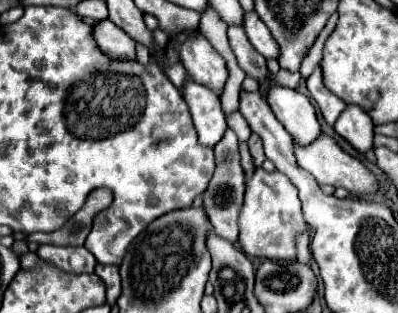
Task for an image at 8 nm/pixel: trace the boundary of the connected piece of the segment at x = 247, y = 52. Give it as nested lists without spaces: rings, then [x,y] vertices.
[[[228,27],[228,41],[238,59],[238,65],[246,71],[246,75],[256,81],[264,81],[270,73],[266,67],[266,59],[248,43],[244,29]]]

